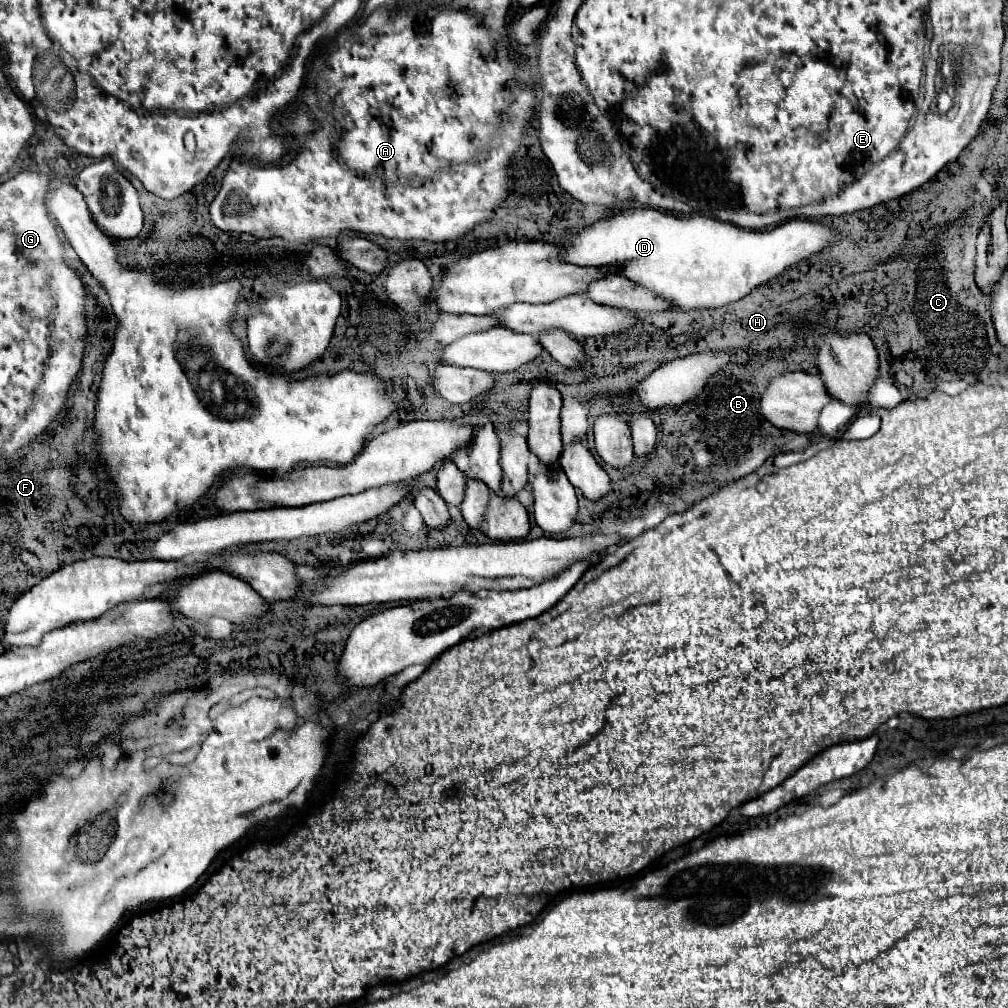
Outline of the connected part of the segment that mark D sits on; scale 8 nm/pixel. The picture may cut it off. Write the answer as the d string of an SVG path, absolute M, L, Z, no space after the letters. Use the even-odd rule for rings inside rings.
M639 207L599 221L573 235L569 245L563 247L561 259L575 265L623 265L617 273L593 281L587 287L585 295L595 303L649 313L671 309L673 303L687 311L739 301L785 269L821 253L837 237L837 229L807 219L791 219L773 231L749 231L703 215L673 217L651 207Z

